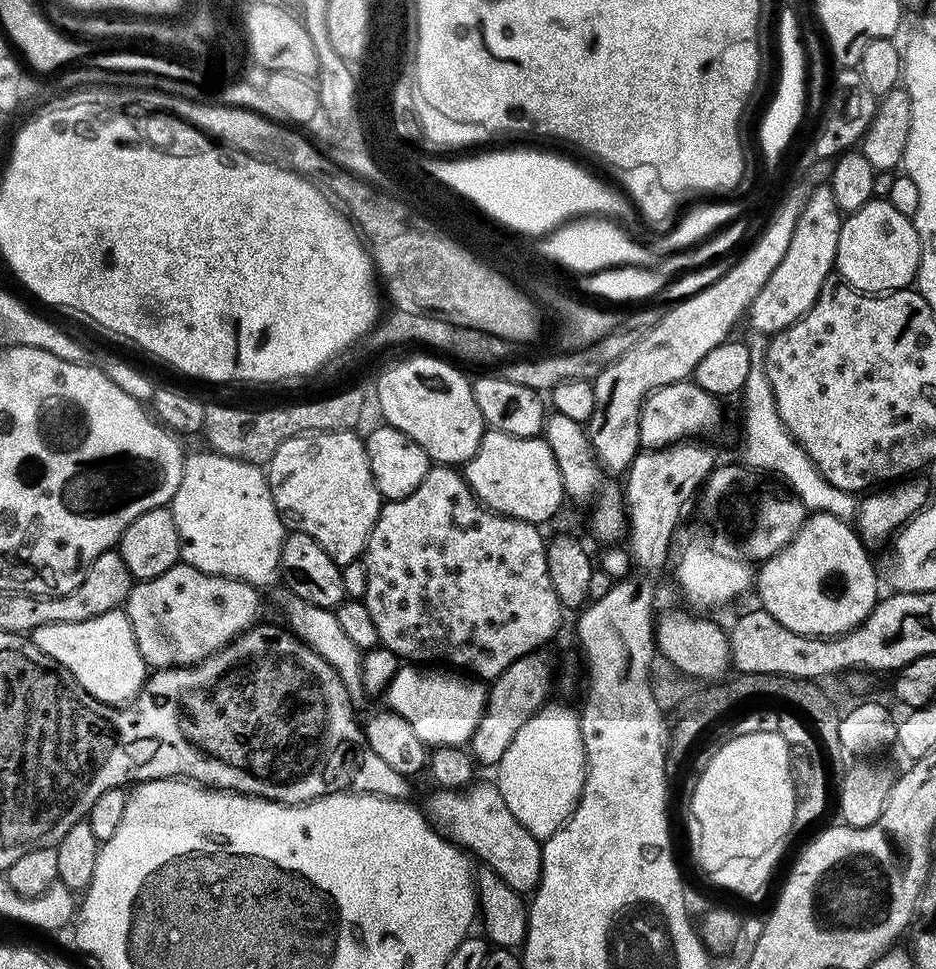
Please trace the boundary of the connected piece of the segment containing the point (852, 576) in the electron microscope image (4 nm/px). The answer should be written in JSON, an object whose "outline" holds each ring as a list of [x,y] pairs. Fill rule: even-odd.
{"outline":[[[828,512],[809,515],[792,543],[759,565],[760,570],[758,568],[754,576],[754,592],[760,595],[759,607],[778,618],[786,630],[794,630],[803,636],[831,638],[849,632],[868,617],[878,599],[876,568],[864,547],[865,541],[847,519],[834,517]]]}

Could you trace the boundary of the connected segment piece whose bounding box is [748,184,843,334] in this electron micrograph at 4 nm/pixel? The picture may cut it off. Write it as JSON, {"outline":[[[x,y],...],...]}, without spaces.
{"outline":[[[820,184],[805,199],[788,250],[776,270],[770,274],[748,311],[750,326],[757,332],[774,334],[788,328],[811,309],[825,283],[835,269],[842,214],[834,202],[829,185]]]}

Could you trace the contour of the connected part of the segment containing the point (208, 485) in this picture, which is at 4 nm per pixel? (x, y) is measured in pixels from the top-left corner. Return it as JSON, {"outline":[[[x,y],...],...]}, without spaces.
{"outline":[[[219,451],[185,455],[184,477],[170,505],[180,536],[181,561],[212,576],[225,576],[253,586],[261,586],[277,577],[280,547],[286,535],[285,521],[272,501],[263,467],[221,455]]]}

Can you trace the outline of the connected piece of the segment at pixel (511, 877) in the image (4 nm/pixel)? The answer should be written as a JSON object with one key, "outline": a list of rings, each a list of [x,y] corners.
{"outline":[[[469,783],[459,790],[436,790],[436,793],[422,804],[429,824],[441,833],[445,840],[467,850],[473,857],[476,855],[483,867],[494,870],[494,874],[502,877],[515,892],[535,893],[540,884],[542,870],[541,841],[510,812],[495,783],[476,783]]]}

